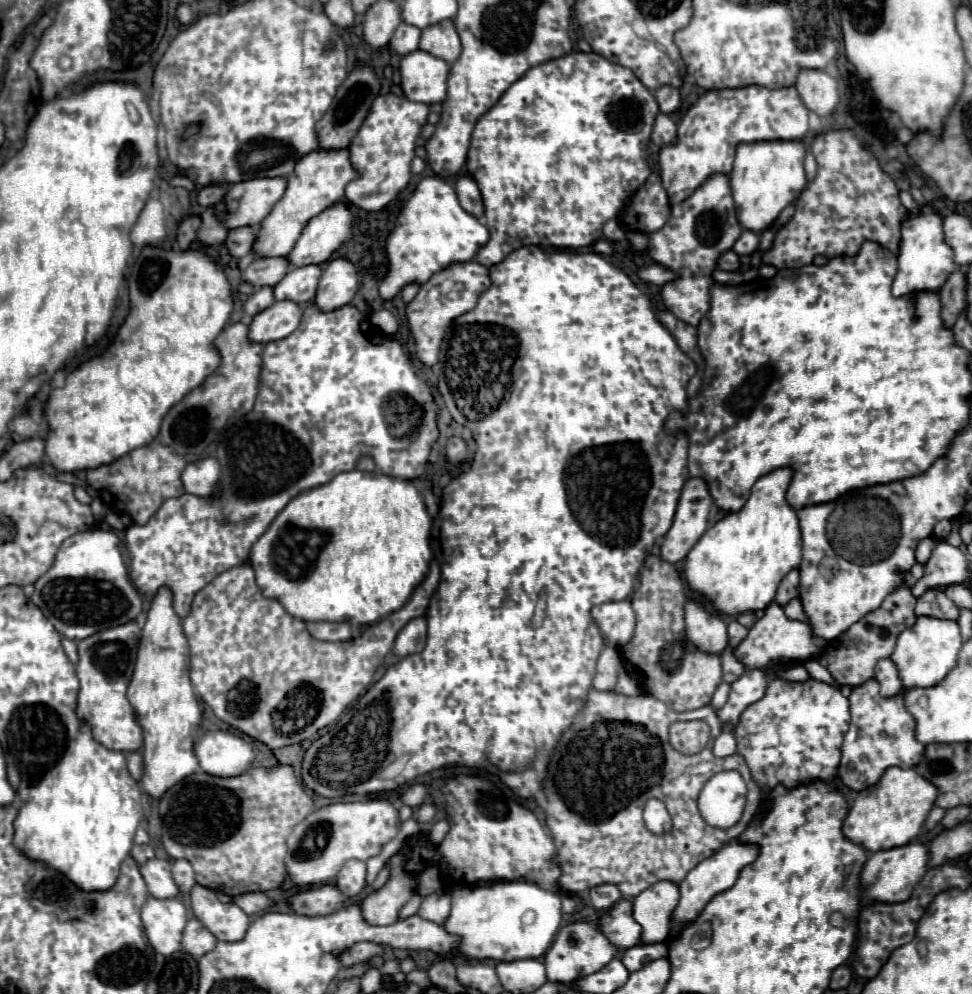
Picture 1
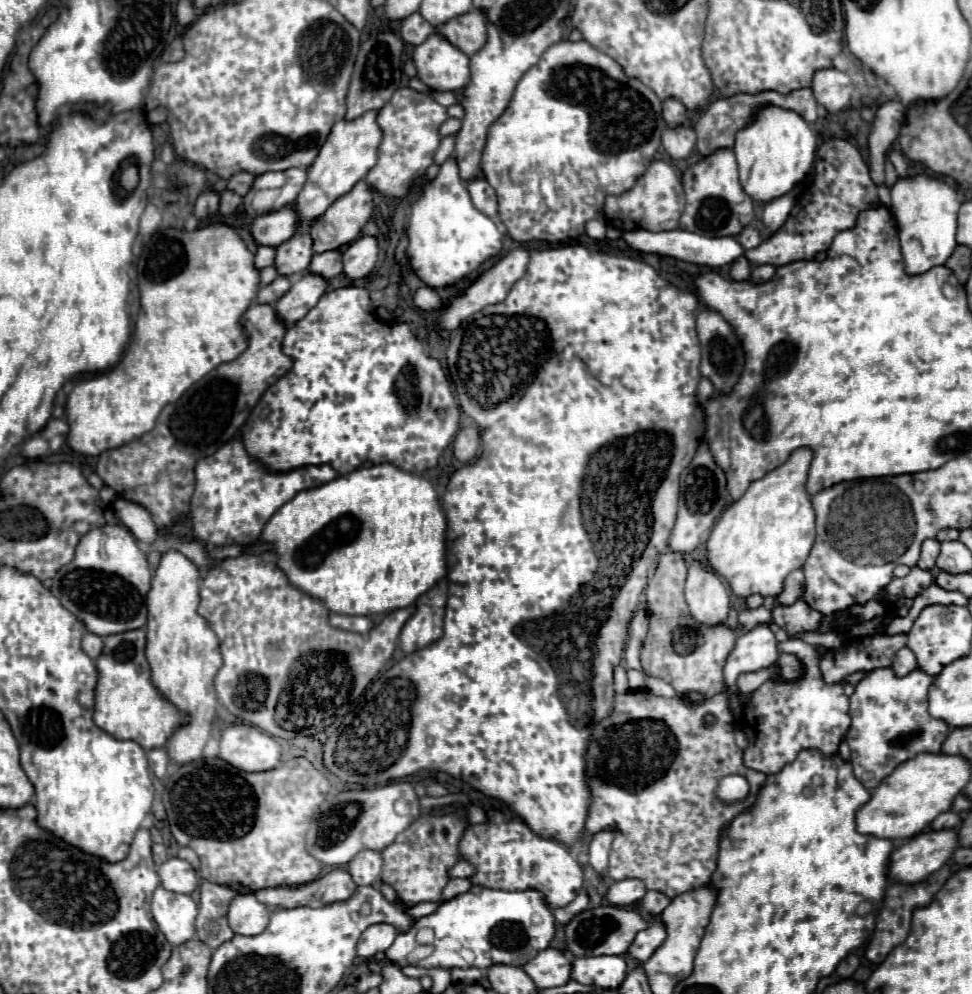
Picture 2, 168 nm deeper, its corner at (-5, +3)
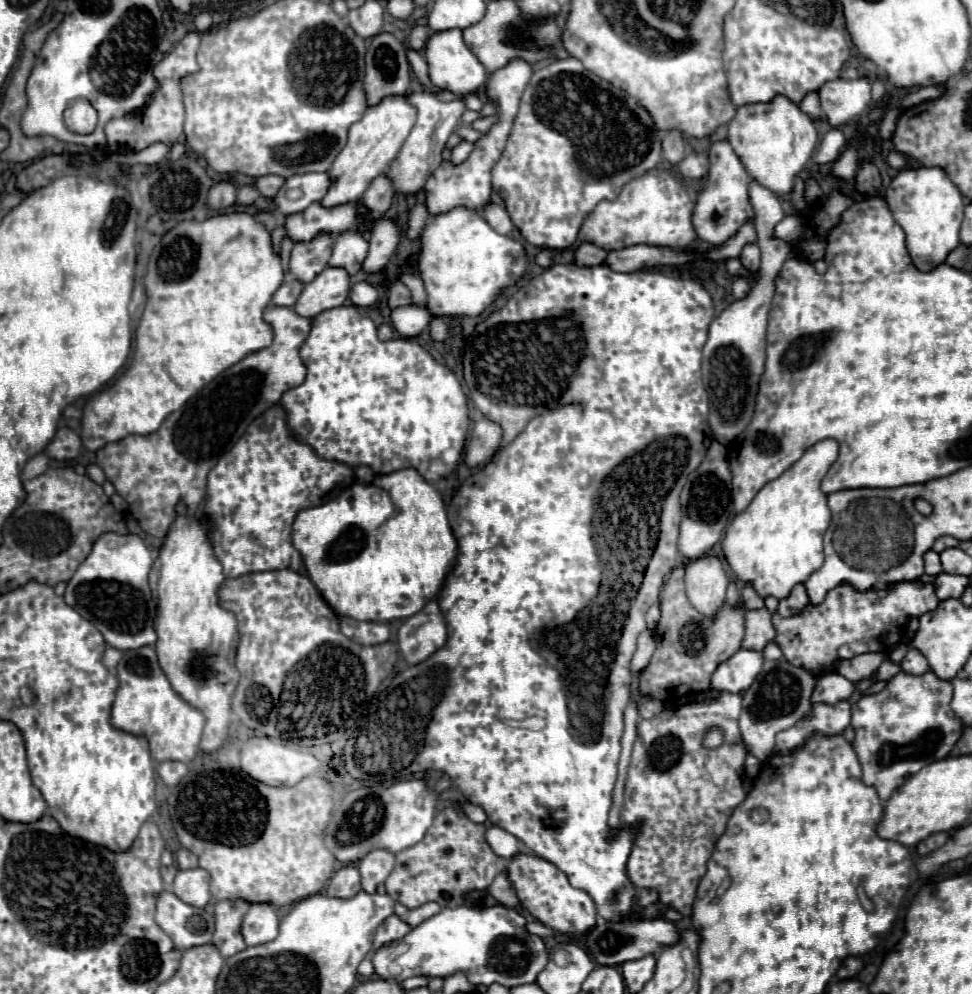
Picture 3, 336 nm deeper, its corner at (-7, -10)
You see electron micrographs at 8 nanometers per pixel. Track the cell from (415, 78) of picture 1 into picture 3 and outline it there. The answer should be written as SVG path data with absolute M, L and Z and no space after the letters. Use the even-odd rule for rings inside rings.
M447 29L447 31L433 33L431 39L425 45L425 59L429 63L431 81L437 87L447 89L447 91L451 91L455 95L467 95L471 91L477 91L479 87L485 85L487 75L489 75L489 71L481 65L477 55L465 45L461 29Z

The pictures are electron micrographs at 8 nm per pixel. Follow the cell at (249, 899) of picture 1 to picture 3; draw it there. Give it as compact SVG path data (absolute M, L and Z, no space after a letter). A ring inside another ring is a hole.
M349 863L349 865L343 865L329 881L329 887L327 887L327 895L329 897L353 897L357 891L361 889L361 883L359 883L359 869L355 863Z

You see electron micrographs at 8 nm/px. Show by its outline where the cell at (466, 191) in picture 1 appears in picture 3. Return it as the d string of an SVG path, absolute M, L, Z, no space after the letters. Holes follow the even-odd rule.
M495 203L487 205L483 209L483 217L497 233L503 233L503 235L509 235L513 231L513 227L515 227L509 213L507 213L507 209L503 205L495 205Z

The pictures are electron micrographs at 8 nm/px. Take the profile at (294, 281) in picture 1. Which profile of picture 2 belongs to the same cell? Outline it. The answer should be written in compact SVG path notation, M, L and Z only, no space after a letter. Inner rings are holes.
M331 250L323 254L315 254L307 268L309 274L321 274L321 278L331 280L341 274L341 250Z

